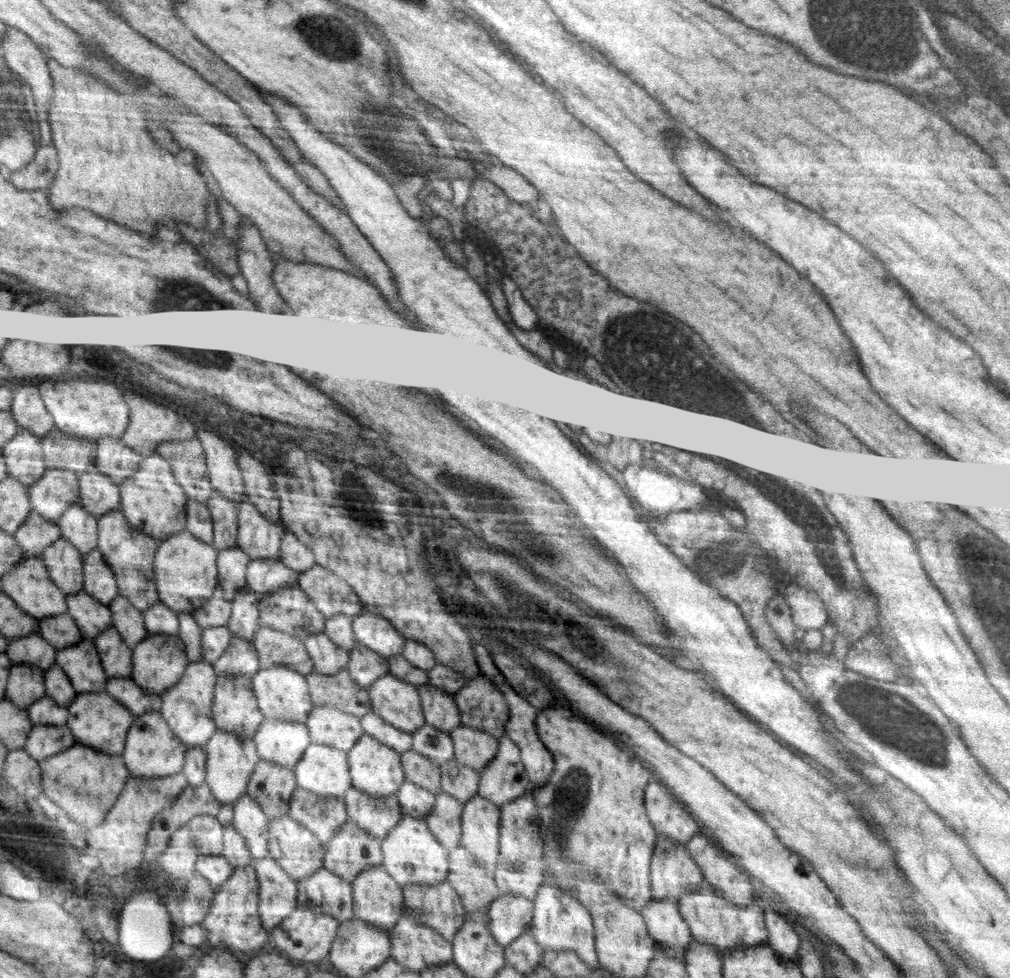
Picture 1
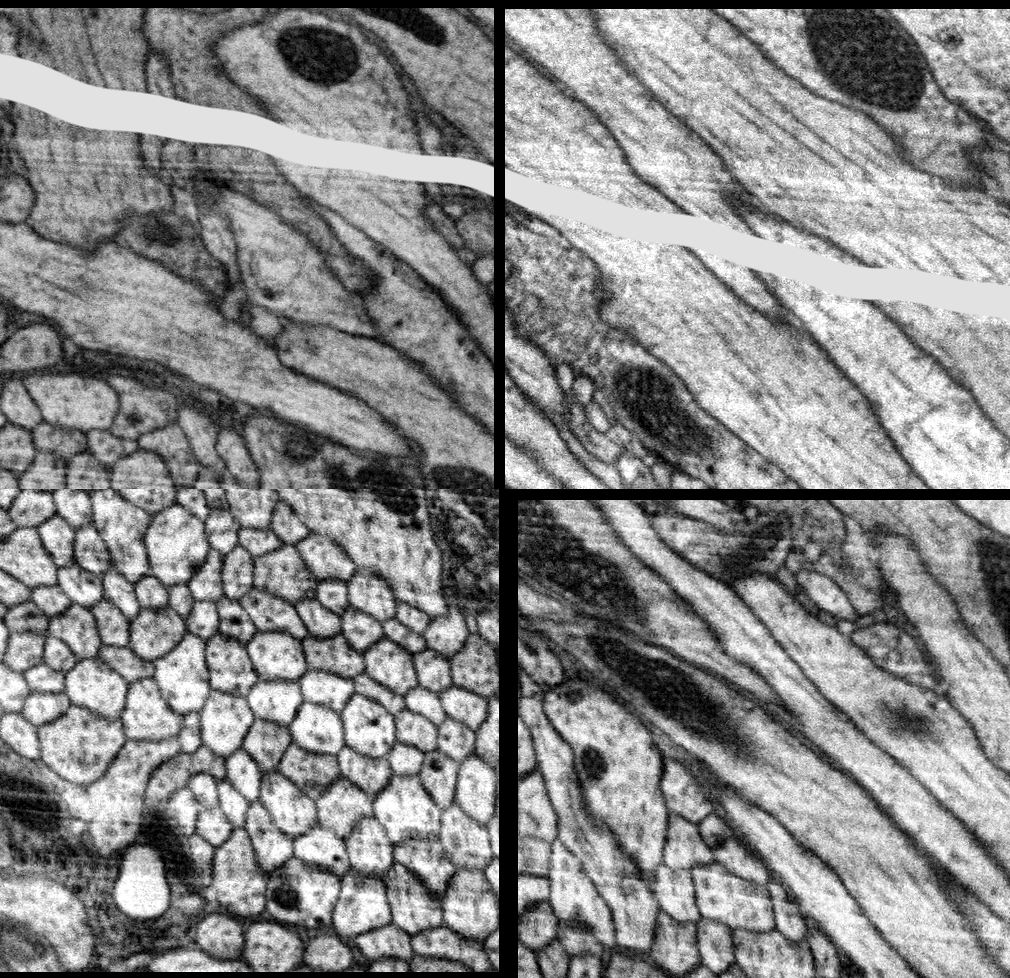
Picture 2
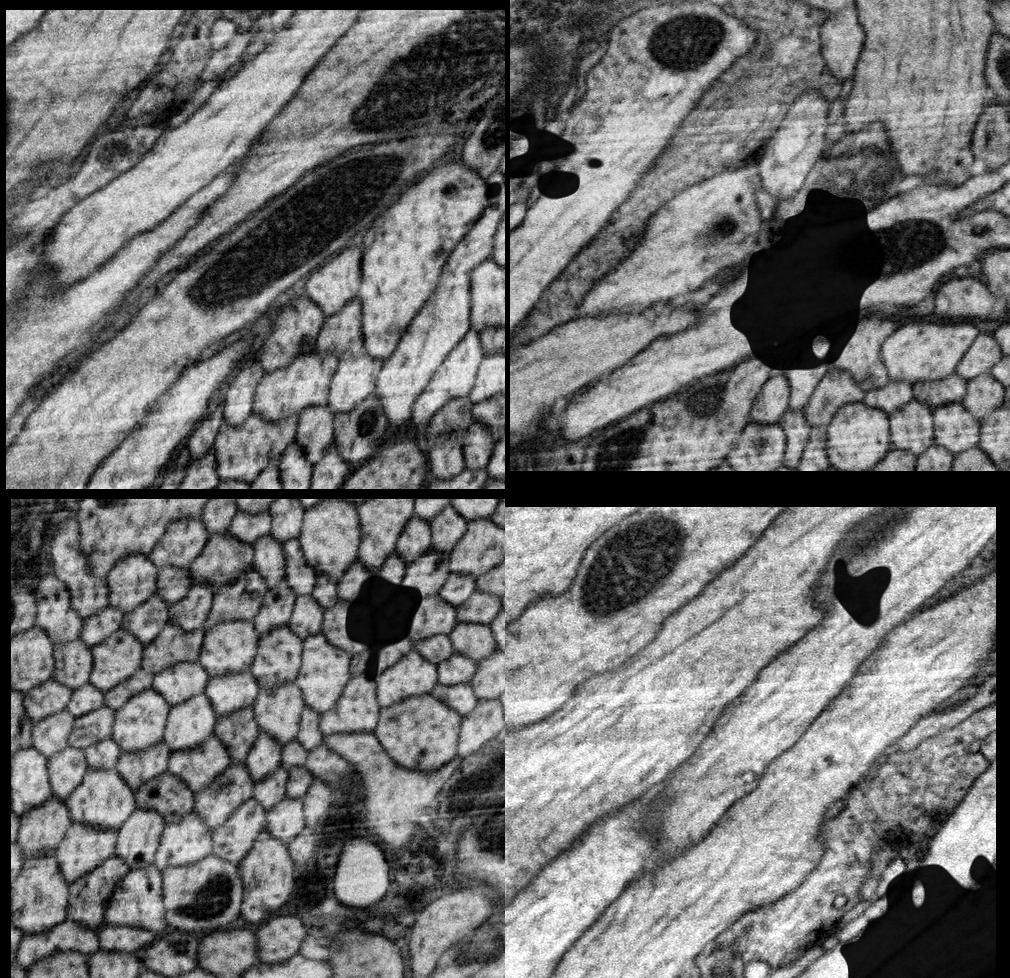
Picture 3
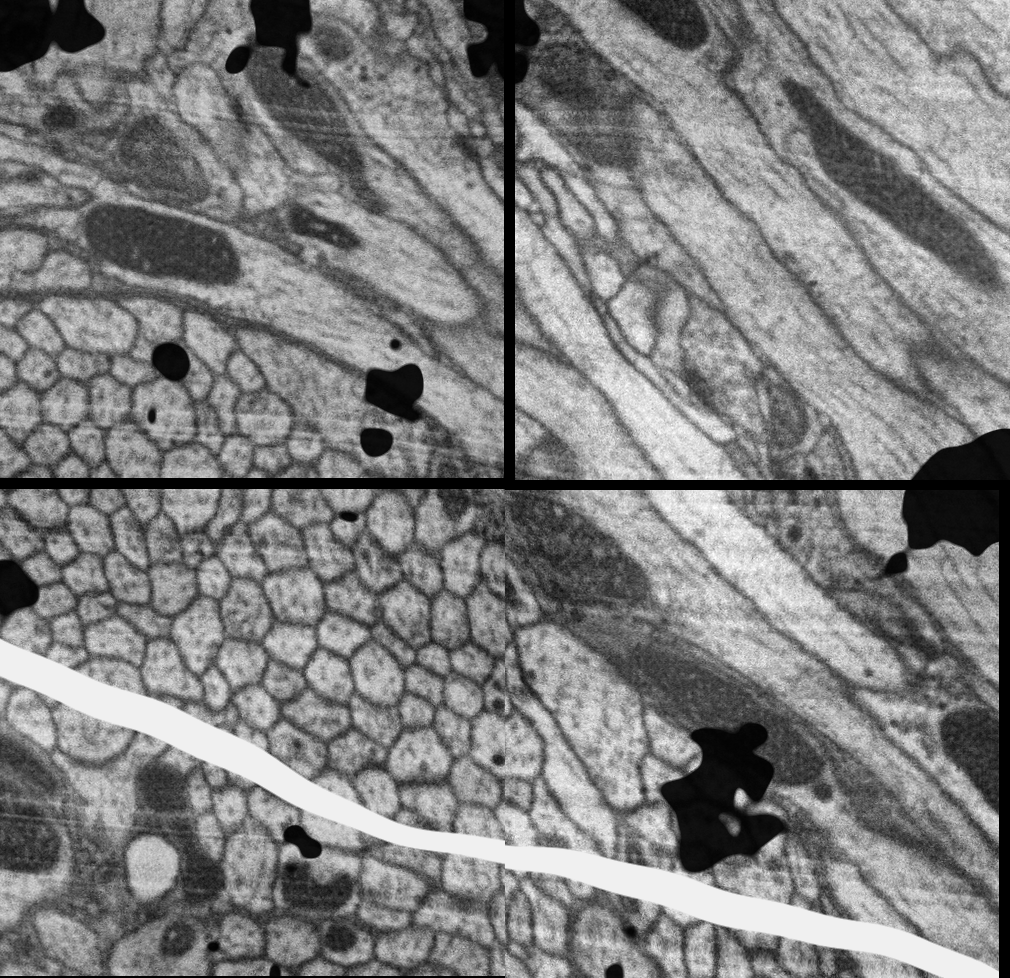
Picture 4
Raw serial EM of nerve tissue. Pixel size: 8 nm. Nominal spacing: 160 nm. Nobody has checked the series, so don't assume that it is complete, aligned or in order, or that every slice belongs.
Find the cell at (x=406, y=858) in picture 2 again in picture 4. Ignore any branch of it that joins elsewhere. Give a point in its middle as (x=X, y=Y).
(x=437, y=802)

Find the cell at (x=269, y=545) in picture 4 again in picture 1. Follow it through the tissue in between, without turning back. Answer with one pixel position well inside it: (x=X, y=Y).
(x=276, y=649)

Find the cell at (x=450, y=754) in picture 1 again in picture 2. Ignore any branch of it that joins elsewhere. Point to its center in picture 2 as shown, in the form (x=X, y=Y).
(x=422, y=701)

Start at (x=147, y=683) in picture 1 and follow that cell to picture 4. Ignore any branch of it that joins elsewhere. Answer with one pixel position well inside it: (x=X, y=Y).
(x=174, y=586)

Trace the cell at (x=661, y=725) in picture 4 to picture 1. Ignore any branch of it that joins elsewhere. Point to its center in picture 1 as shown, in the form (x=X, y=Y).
(x=670, y=819)

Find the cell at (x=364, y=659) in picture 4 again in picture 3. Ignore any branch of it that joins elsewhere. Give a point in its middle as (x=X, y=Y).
(x=138, y=724)

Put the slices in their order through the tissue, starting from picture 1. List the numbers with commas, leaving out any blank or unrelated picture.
1, 2, 3, 4

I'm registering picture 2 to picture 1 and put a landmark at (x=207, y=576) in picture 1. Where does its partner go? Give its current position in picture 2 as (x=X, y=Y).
(x=201, y=560)

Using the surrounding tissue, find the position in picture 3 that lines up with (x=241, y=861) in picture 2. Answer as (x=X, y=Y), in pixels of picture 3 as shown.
(x=265, y=871)

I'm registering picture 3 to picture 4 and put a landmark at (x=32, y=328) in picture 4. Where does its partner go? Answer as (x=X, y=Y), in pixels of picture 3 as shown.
(x=987, y=341)

